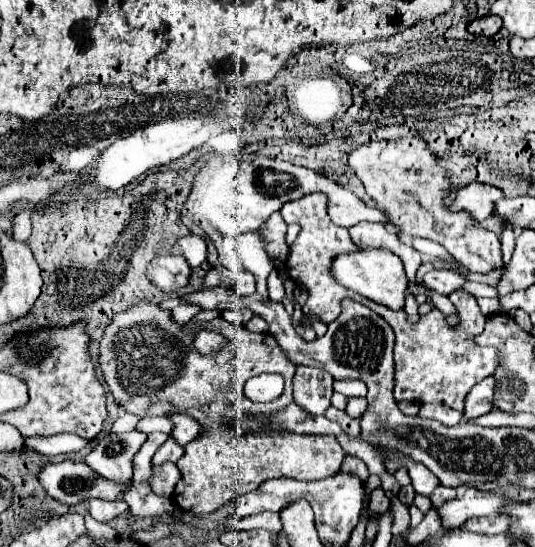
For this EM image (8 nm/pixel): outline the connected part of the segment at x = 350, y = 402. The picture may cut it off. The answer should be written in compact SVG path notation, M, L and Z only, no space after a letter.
M347 396L345 412L349 416L361 416L365 412L365 408L367 408L367 400L365 398L361 398L361 396Z

